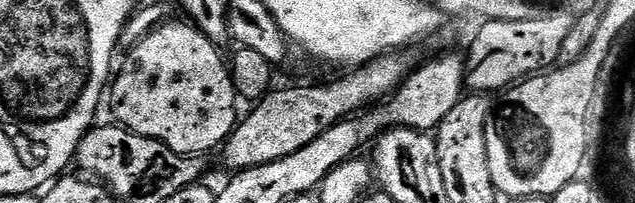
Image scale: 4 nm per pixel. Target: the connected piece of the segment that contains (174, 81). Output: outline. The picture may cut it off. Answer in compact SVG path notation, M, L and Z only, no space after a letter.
M166 23L128 49L129 57L126 58L121 73L119 68L112 81L107 104L113 107L113 116L117 119L114 121L128 132L163 142L168 148L184 156L195 156L209 154L212 148L220 149L232 135L239 123L236 112L239 97L226 57L225 60L221 57L222 49L209 41L192 23L184 23Z

